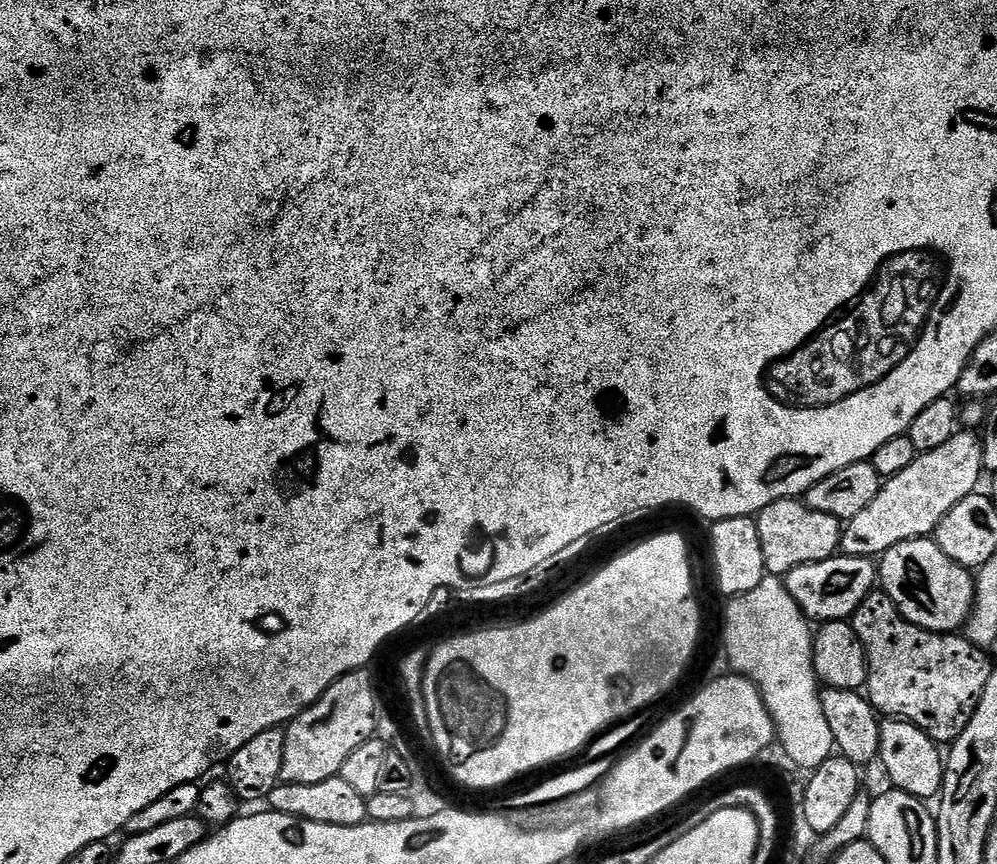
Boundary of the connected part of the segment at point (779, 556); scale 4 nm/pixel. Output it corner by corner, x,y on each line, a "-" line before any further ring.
793,498
770,502
770,506
763,508
755,517
755,522
758,526
758,538
762,538
762,558
767,575
784,578
798,566
829,560
831,556
840,552
842,521
830,514
822,514
822,510
810,510
810,506
804,503
803,499

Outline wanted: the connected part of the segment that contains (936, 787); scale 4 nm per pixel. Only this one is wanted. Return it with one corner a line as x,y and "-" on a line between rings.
895,718
883,719
879,728
880,754
879,763
897,791
908,793
925,802
939,797
944,786
944,766
946,763
943,751
935,740
929,738
920,727
906,720

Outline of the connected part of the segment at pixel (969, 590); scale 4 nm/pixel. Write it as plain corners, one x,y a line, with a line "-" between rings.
932,538
898,542
879,557
878,584
907,620
928,632
959,633
967,625
976,601
973,573
958,566
954,558
946,558

